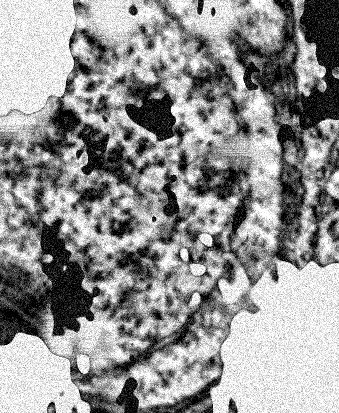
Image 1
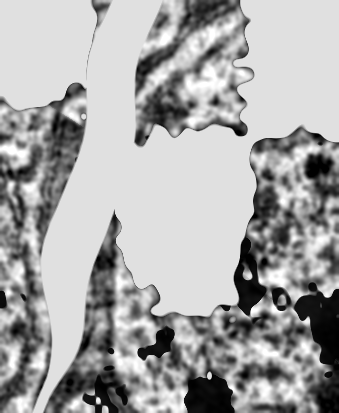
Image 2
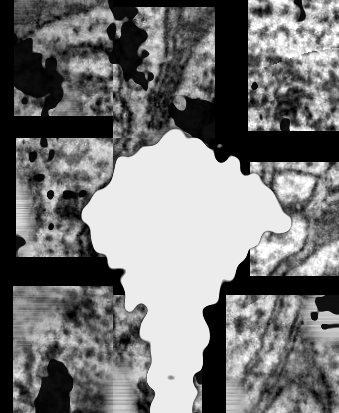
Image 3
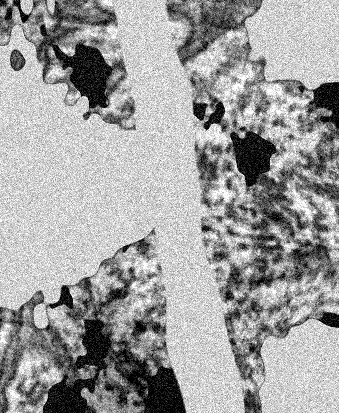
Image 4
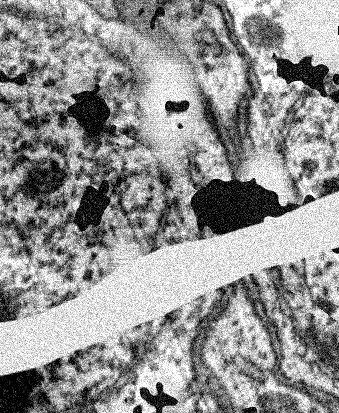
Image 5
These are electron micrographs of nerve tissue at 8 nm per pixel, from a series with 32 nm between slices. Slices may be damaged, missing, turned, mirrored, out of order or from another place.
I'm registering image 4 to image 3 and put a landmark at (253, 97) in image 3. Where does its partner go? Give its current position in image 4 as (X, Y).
(231, 209)

